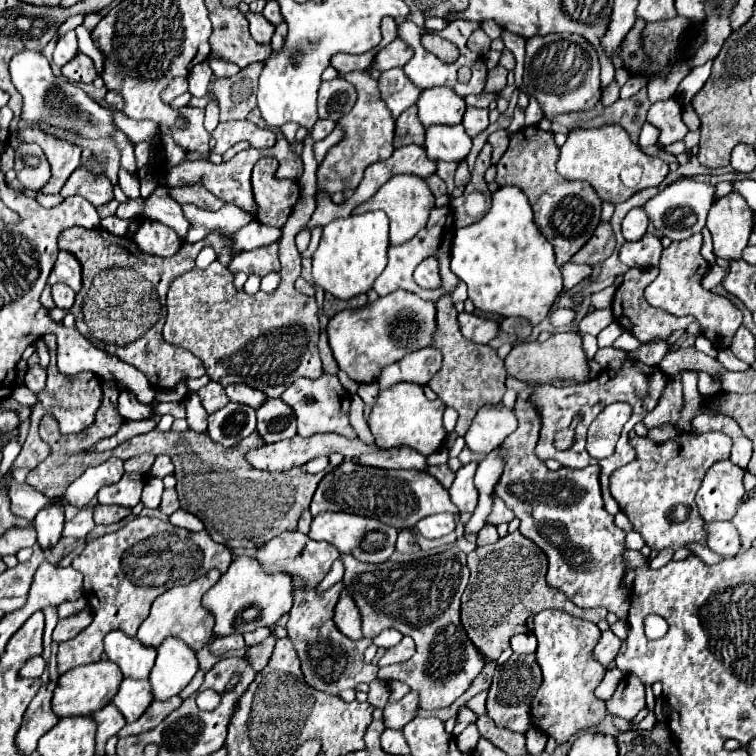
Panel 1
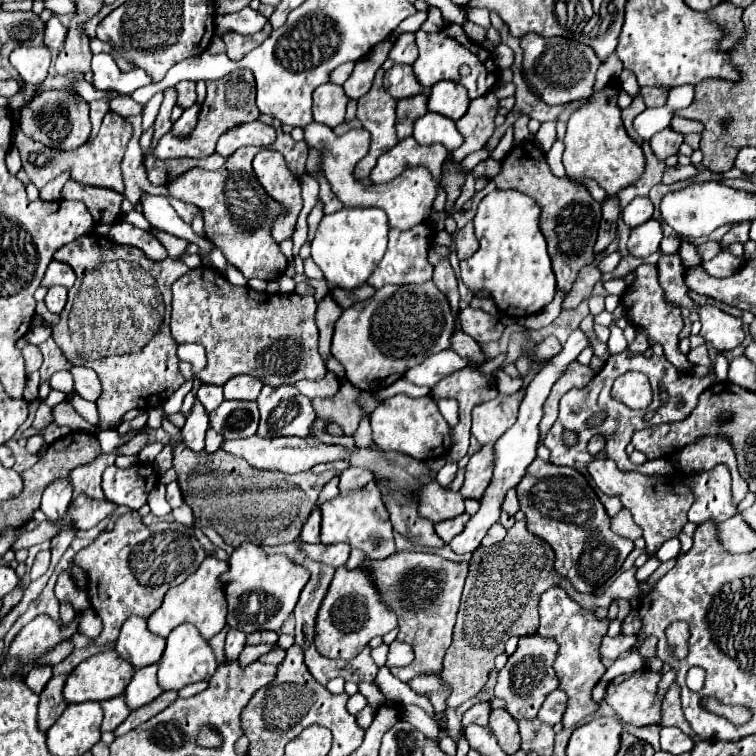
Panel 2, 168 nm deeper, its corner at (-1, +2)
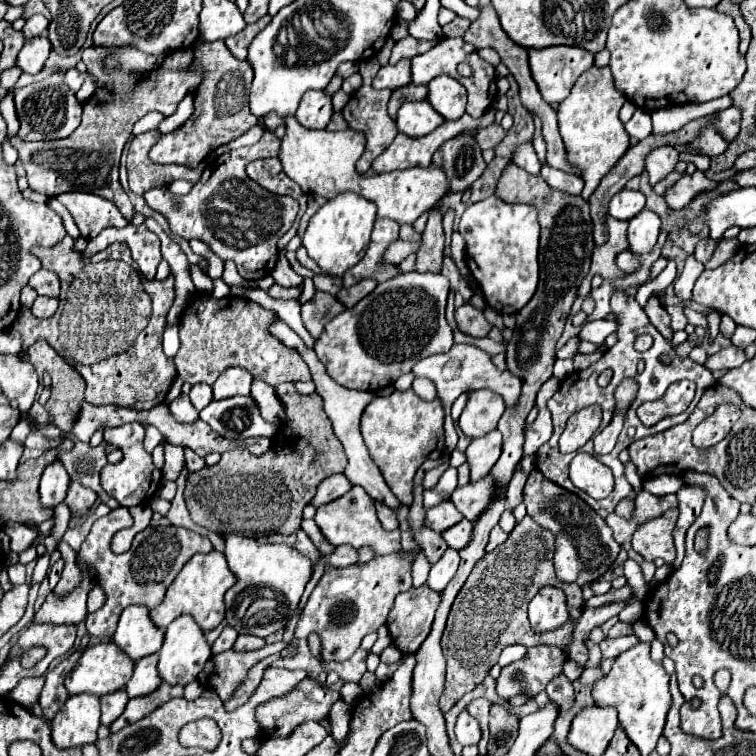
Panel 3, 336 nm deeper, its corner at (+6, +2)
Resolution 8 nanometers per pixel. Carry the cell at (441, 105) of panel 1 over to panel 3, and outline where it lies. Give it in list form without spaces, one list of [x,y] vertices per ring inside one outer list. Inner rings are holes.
[[[441,75],[435,77],[427,87],[427,101],[437,113],[441,113],[447,121],[457,121],[463,117],[467,105],[467,91],[457,79]]]

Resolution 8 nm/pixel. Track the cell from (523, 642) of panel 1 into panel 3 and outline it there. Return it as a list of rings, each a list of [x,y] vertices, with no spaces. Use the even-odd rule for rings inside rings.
[[[507,645],[503,651],[501,651],[501,657],[499,657],[499,665],[505,667],[517,659],[521,659],[525,655],[525,647],[523,645]]]

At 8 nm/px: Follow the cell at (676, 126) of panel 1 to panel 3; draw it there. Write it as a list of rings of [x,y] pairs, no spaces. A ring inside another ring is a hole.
[[[655,147],[645,157],[645,171],[649,173],[649,183],[655,185],[659,179],[669,175],[677,163],[677,151],[675,147]]]

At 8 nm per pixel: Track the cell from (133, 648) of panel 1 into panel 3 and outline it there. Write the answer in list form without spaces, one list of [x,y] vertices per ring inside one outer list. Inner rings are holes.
[[[143,605],[127,607],[121,613],[117,631],[113,635],[113,643],[127,653],[133,661],[143,659],[145,655],[135,653],[157,653],[163,645],[163,631],[157,629],[149,617],[149,609]]]

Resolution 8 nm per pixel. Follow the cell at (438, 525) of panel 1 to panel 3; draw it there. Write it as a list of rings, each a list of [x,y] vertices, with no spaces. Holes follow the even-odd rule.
[[[463,519],[461,523],[457,523],[457,527],[449,527],[449,531],[443,531],[441,537],[445,539],[445,543],[453,549],[463,549],[469,543],[471,537],[471,529],[473,523],[469,523],[467,519]]]

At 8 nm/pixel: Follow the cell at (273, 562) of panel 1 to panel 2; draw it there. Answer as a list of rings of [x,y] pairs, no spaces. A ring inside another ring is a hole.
[[[302,543],[302,551],[308,553],[308,557],[312,557],[314,561],[328,563],[332,567],[340,567],[348,561],[352,547],[348,547],[348,543],[336,543],[336,545],[322,545],[322,543],[308,545],[308,543]]]

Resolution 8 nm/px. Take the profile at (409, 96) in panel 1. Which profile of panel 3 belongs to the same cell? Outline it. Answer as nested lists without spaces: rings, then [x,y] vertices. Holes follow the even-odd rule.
[[[401,59],[397,65],[385,65],[379,69],[377,77],[373,79],[375,89],[391,89],[395,91],[397,87],[405,87],[411,83],[411,61]]]

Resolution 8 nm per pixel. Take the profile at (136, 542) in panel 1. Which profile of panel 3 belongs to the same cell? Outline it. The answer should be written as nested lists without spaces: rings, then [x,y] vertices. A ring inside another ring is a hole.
[[[127,507],[113,509],[109,515],[97,519],[93,523],[89,537],[83,541],[83,545],[77,553],[77,561],[95,571],[97,585],[105,593],[105,605],[101,609],[97,609],[95,613],[87,615],[87,619],[85,619],[87,631],[101,641],[111,641],[115,627],[117,627],[117,621],[119,621],[119,615],[125,607],[129,607],[129,605],[145,605],[149,609],[157,607],[163,601],[167,587],[173,583],[173,579],[183,569],[183,565],[195,553],[213,551],[211,541],[205,535],[199,535],[195,531],[179,527],[179,529],[165,533],[159,527],[147,527],[135,535],[133,545],[127,553],[115,555],[109,547],[113,533],[123,527],[131,527],[131,525],[133,525],[133,517]],[[153,573],[157,573],[157,577],[151,577]]]

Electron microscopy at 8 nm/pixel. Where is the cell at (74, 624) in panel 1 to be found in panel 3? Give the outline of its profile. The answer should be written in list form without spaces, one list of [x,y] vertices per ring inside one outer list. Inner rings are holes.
[[[59,541],[57,549],[59,549],[61,555],[63,555],[65,567],[63,567],[63,575],[61,575],[59,583],[57,583],[57,587],[53,589],[53,595],[67,595],[67,593],[73,591],[73,589],[77,587],[77,583],[83,579],[83,573],[81,573],[81,569],[79,569],[77,563],[75,563],[75,555],[77,555],[77,553],[75,553],[67,543]]]

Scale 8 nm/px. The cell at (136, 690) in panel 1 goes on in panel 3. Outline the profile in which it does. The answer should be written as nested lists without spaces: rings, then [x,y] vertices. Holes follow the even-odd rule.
[[[153,653],[153,655],[147,655],[145,659],[135,663],[133,677],[127,683],[127,687],[125,687],[129,699],[149,695],[149,693],[153,693],[161,685],[161,679],[157,675],[157,659],[159,659],[159,655]]]

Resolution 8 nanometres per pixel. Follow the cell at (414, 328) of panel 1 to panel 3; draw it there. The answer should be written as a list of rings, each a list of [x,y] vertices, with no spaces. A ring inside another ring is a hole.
[[[401,273],[385,283],[379,283],[367,297],[355,307],[345,309],[333,321],[327,323],[323,335],[315,341],[315,353],[327,367],[327,373],[349,389],[377,391],[393,385],[401,375],[409,373],[415,363],[427,355],[445,353],[453,345],[453,333],[445,321],[445,303],[449,293],[449,281],[439,273]]]

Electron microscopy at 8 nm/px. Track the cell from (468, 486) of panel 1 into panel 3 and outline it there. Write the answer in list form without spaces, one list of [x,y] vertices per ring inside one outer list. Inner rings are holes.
[[[495,429],[481,439],[473,439],[465,455],[471,469],[471,483],[481,481],[501,455],[501,433]]]

